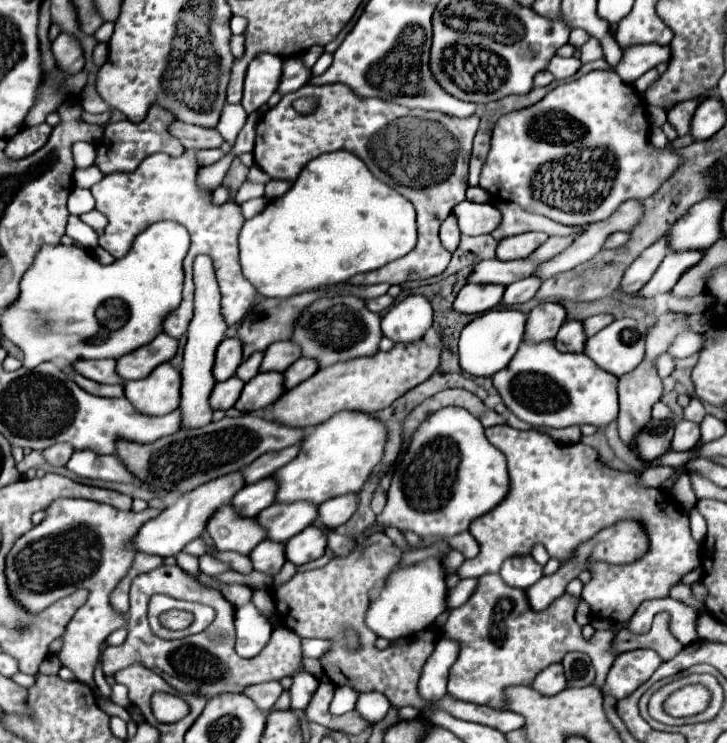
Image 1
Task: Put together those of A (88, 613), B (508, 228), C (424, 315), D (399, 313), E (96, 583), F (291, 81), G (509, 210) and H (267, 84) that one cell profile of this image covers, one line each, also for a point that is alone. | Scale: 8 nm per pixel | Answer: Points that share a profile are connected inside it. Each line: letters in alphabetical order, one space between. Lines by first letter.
A E
B G
C D
F
H

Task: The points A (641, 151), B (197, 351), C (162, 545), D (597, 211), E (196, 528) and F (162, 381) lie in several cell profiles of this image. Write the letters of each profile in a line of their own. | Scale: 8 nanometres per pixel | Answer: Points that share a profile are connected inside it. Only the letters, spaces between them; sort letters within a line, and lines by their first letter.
A D
B
C E
F

